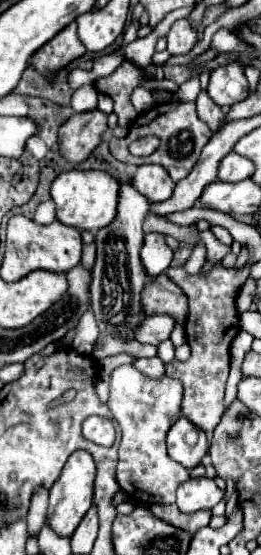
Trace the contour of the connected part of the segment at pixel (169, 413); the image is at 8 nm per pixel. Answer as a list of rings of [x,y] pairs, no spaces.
[[[118,366],[110,376],[108,408],[122,430],[120,462],[116,468],[116,480],[120,488],[138,502],[176,502],[176,488],[184,484],[190,474],[182,464],[170,460],[164,442],[170,426],[180,418],[180,384],[168,376],[162,380],[146,378],[134,366]]]

